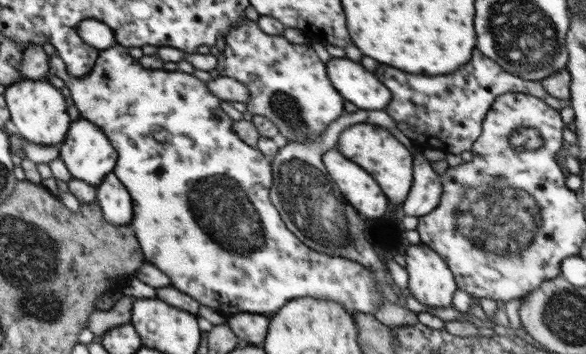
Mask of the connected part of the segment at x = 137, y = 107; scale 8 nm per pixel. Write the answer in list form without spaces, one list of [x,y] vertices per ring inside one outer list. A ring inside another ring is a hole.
[[[113,45],[110,49],[99,50],[99,56],[93,69],[87,76],[71,77],[67,72],[64,61],[54,54],[49,57],[49,73],[50,77],[59,77],[63,79],[66,87],[71,92],[71,99],[75,107],[80,111],[81,118],[87,118],[91,123],[98,125],[112,146],[117,150],[117,161],[112,171],[127,188],[133,200],[133,217],[129,225],[134,229],[135,237],[140,243],[145,261],[153,263],[155,267],[159,267],[165,275],[171,277],[173,287],[177,287],[179,291],[191,295],[195,301],[199,301],[201,305],[207,307],[217,307],[225,311],[229,311],[229,307],[233,307],[233,313],[275,313],[279,311],[279,307],[283,307],[289,301],[299,299],[300,297],[319,299],[323,301],[333,301],[337,305],[343,305],[347,311],[351,313],[361,312],[369,315],[375,315],[375,311],[381,305],[381,294],[377,290],[376,282],[369,269],[360,263],[351,261],[341,256],[331,256],[323,252],[315,251],[308,245],[305,245],[300,239],[295,237],[292,231],[285,225],[280,216],[279,210],[270,200],[270,189],[273,185],[273,176],[271,158],[265,156],[258,149],[245,144],[243,140],[237,136],[233,130],[234,120],[223,111],[220,99],[211,93],[208,85],[199,80],[196,76],[189,73],[176,71],[151,70],[144,69],[142,65],[133,58],[127,48],[122,45]],[[163,127],[167,130],[168,136],[165,142],[159,142],[153,138],[151,131]]]

